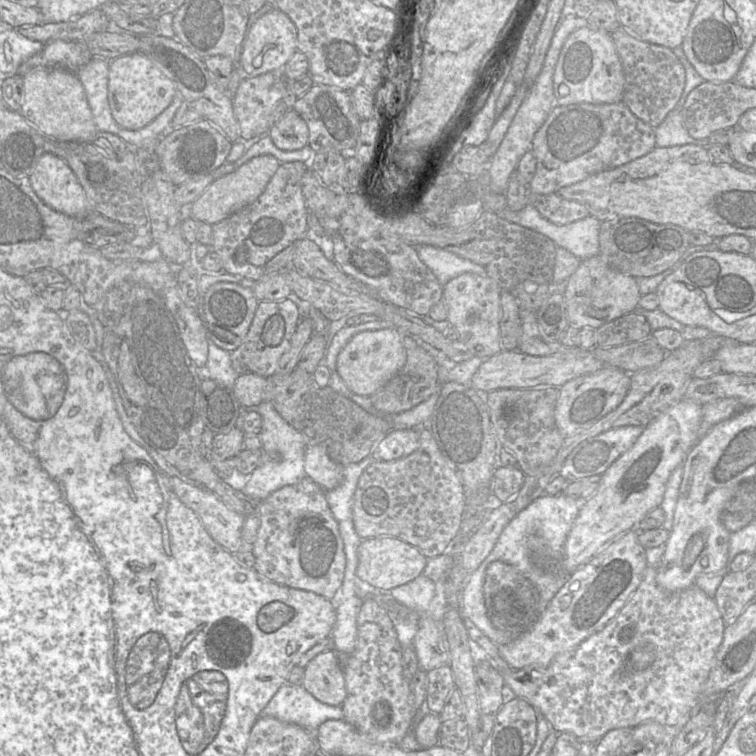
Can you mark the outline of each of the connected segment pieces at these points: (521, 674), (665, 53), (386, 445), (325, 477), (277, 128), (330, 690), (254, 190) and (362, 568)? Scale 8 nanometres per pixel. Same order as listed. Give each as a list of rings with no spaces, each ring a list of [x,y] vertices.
[[[648,565],[639,586],[616,617],[602,630],[589,636],[574,649],[557,655],[547,667],[528,665],[519,670],[509,669],[509,671],[500,672],[504,679],[504,684],[517,697],[525,699],[538,713],[543,714],[549,722],[552,732],[557,734],[568,732],[575,735],[581,742],[596,744],[605,734],[613,729],[635,728],[640,724],[651,721],[660,723],[667,728],[680,729],[694,713],[698,713],[702,687],[709,677],[714,664],[715,654],[723,640],[726,622],[722,618],[715,599],[708,596],[695,584],[676,592],[666,591],[657,584],[656,573],[657,567]]]
[[[623,26],[611,36],[625,76],[622,102],[636,117],[655,129],[677,107],[686,83],[685,69],[672,49],[645,42]]]
[[[419,428],[391,430],[374,448],[376,461],[391,461],[406,457],[420,445]]]
[[[308,445],[305,450],[306,475],[325,491],[336,488],[343,480],[344,466],[333,461],[321,445]]]
[[[289,109],[272,124],[268,135],[279,149],[294,151],[308,145],[309,129],[304,119],[295,110]]]
[[[336,651],[322,652],[307,664],[302,686],[323,704],[343,704],[347,692],[344,671]]]
[[[273,155],[254,157],[234,172],[214,180],[188,207],[186,214],[194,220],[214,225],[253,203],[265,190],[281,162]]]
[[[390,536],[363,539],[358,548],[356,576],[376,588],[390,590],[422,574],[427,558],[409,543]]]

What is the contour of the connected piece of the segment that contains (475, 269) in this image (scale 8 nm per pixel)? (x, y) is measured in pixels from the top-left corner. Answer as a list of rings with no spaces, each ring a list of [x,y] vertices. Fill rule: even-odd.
[[[417,245],[414,247],[419,258],[432,271],[443,287],[451,279],[464,273],[487,276],[484,267],[447,250],[430,245]]]

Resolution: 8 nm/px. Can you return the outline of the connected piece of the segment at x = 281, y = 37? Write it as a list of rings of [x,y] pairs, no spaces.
[[[277,7],[257,19],[248,29],[238,66],[245,76],[254,77],[273,70],[282,70],[297,51],[298,32],[293,21]]]

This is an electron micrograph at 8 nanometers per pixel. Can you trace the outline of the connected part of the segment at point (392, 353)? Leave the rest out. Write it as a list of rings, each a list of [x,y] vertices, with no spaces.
[[[389,327],[354,335],[337,357],[337,372],[351,392],[371,397],[384,387],[405,363],[406,351],[402,344],[402,333],[394,327]]]

